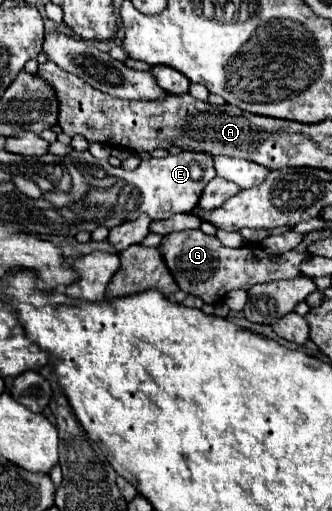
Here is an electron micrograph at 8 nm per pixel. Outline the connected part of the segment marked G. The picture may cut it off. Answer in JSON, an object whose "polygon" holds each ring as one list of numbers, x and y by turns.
{"polygon":[[184,230,184,232,172,232,164,236,160,250,164,254,164,260,178,282,180,290,186,294,194,294,202,298,204,302,216,304,226,298,232,290,250,290,254,284,260,282,272,282,272,280,288,280,288,278,300,278,300,264,308,258,312,258,310,252,296,252,290,250,282,256,266,256,262,254,262,248,254,244,244,244,240,248,226,248,216,236,208,236,202,230]]}

